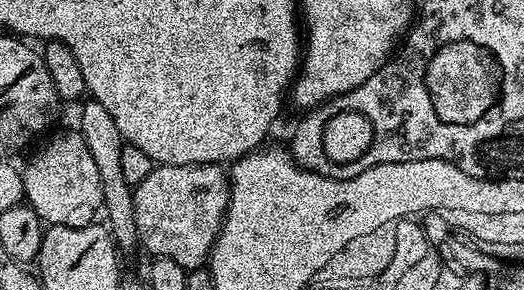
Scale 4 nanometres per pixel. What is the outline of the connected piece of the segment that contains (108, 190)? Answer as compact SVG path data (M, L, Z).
M86 99L81 106L79 131L87 148L91 150L92 157L95 158L96 169L99 170L99 178L102 179L103 216L106 216L104 219L107 221L109 233L113 235L113 243L118 249L125 250L133 247L136 249L139 241L135 230L134 185L128 184L123 178L123 169L119 162L119 157L123 154L123 146L126 144L125 139L119 134L119 126L115 126L115 118L111 118L111 113L103 110L103 106L99 106L97 100Z

